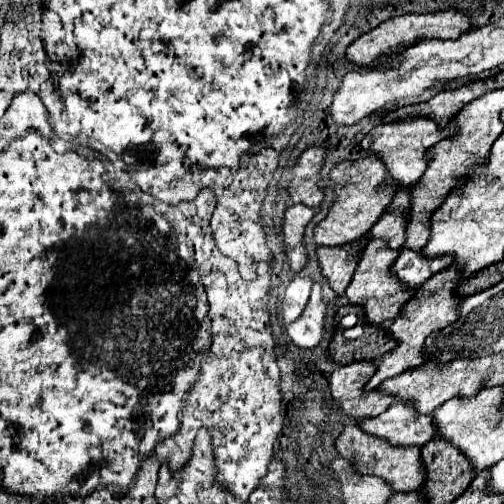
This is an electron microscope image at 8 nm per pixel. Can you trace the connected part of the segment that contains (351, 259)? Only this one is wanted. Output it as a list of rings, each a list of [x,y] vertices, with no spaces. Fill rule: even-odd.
[[[358,239],[356,243],[344,243],[344,247],[318,247],[318,263],[322,275],[330,281],[336,293],[344,293],[356,271],[360,255],[368,243]]]

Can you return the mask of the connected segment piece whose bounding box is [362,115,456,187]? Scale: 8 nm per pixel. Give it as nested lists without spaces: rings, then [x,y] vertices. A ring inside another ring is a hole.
[[[416,115],[416,119],[400,119],[400,121],[388,121],[378,127],[374,127],[362,141],[362,149],[368,153],[380,155],[386,169],[398,179],[404,187],[410,183],[420,181],[420,175],[424,175],[428,167],[426,151],[434,147],[436,143],[450,139],[456,135],[456,121],[450,121],[446,127],[438,127],[434,119],[424,119],[424,115]]]

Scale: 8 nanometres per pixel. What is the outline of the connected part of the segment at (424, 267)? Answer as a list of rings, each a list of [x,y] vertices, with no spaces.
[[[400,251],[400,257],[396,259],[392,271],[396,275],[400,275],[398,279],[402,279],[402,283],[420,287],[434,273],[438,273],[450,265],[452,265],[452,259],[448,259],[448,255],[444,255],[444,259],[440,259],[440,257],[424,259],[424,255],[420,255],[420,251]]]

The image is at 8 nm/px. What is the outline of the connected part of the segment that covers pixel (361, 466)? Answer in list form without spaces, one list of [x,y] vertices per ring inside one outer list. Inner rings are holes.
[[[350,419],[344,433],[336,441],[336,449],[344,459],[356,465],[356,471],[364,475],[378,475],[394,487],[394,491],[414,491],[424,483],[424,469],[420,467],[420,447],[392,447],[384,439],[376,439],[360,429],[358,419]]]

